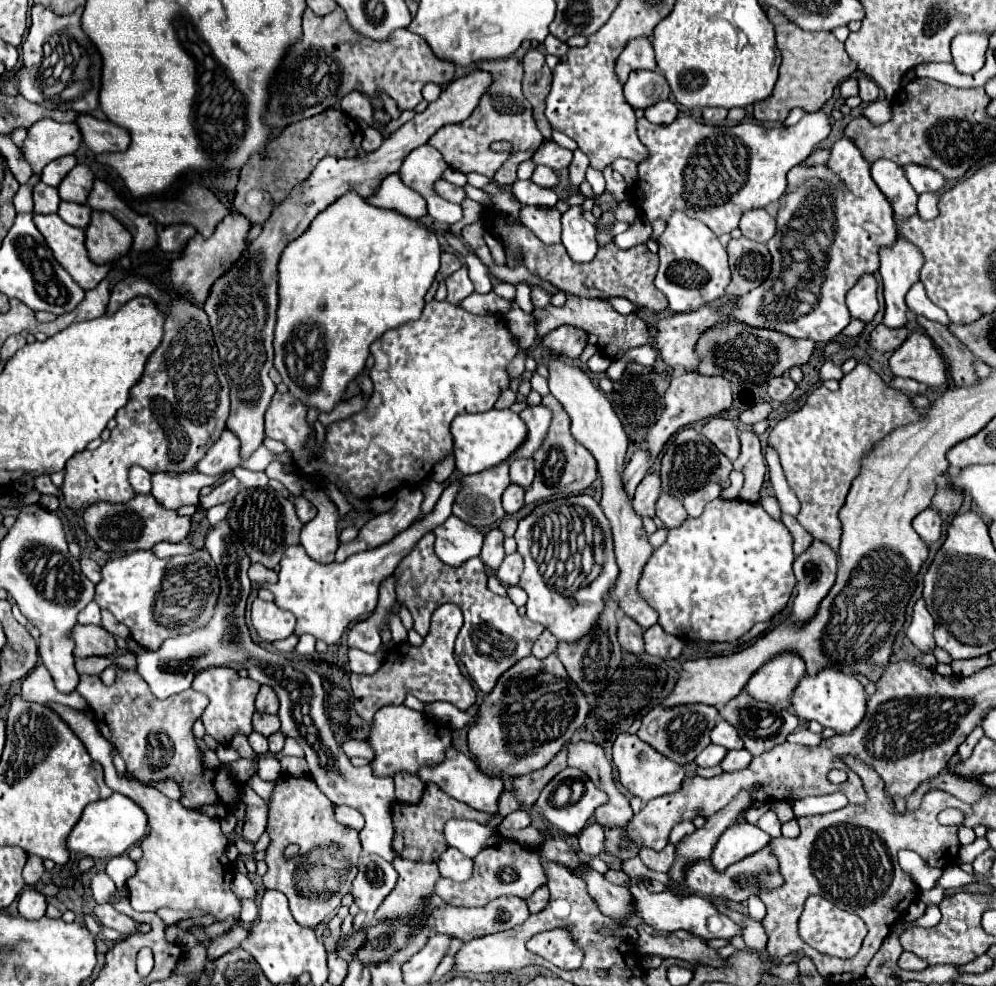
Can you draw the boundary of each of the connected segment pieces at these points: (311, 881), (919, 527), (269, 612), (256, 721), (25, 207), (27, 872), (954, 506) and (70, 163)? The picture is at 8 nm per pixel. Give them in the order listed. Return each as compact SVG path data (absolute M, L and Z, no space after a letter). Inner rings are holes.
M281 776L277 780L269 804L267 830L271 844L265 858L269 870L263 876L263 886L283 892L289 900L293 918L301 926L313 928L323 922L327 914L337 910L341 898L351 890L361 852L359 832L333 820L333 804L317 788L311 776ZM287 844L299 844L299 854L289 862L283 860L283 848Z
M925 508L921 514L917 514L913 518L913 528L925 544L937 542L941 538L941 516L939 516L939 512Z
M255 598L253 608L251 608L251 624L257 630L261 640L273 642L273 640L283 640L293 634L295 616L287 610L277 608L273 602Z
M255 712L253 714L253 730L259 732L259 734L263 734L263 736L271 736L273 732L279 730L279 716Z
M20 185L18 192L13 198L14 207L18 213L33 211L32 190L33 186Z
M29 856L29 858L27 858L27 864L25 864L25 868L23 868L23 880L25 880L25 884L27 884L27 886L33 886L33 884L41 878L43 872L45 872L43 860L41 860L39 856Z
M941 488L941 490L935 492L935 496L931 500L931 508L939 510L943 516L955 516L957 510L959 510L959 506L961 506L961 502L963 502L961 494L957 494L955 490L951 492L947 488L943 492L943 488Z
M61 156L59 160L53 160L49 162L43 172L41 172L41 182L49 184L49 186L59 186L59 182L63 180L63 176L77 164L75 156Z

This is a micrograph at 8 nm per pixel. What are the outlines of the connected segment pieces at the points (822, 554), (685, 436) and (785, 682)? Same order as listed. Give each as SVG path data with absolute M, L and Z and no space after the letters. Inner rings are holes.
M813 538L811 548L795 558L793 570L797 578L793 620L807 622L835 582L837 556L835 552L831 552L831 548L827 548L827 544Z
M687 426L687 428L679 430L673 436L673 440L669 442L669 446L661 458L659 474L661 474L663 492L677 496L677 498L685 498L687 494L693 494L707 484L719 484L721 488L727 488L731 470L733 470L733 466L727 460L727 456L723 456L703 434L699 434L691 426Z
M779 654L763 664L747 682L745 692L761 702L791 708L795 686L805 676L805 664L795 654Z

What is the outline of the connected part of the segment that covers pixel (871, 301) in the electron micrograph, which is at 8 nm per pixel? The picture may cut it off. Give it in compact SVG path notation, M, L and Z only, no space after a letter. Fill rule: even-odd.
M871 274L861 276L857 284L847 292L847 306L853 318L871 322L879 310L877 304L877 282Z

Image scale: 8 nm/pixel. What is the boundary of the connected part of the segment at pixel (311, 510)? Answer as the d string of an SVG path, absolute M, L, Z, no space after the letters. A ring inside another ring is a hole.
M295 496L295 498L293 498L293 504L295 504L295 508L297 508L297 516L299 516L299 520L301 520L303 524L315 518L317 508L315 508L307 498L303 498L303 496Z

